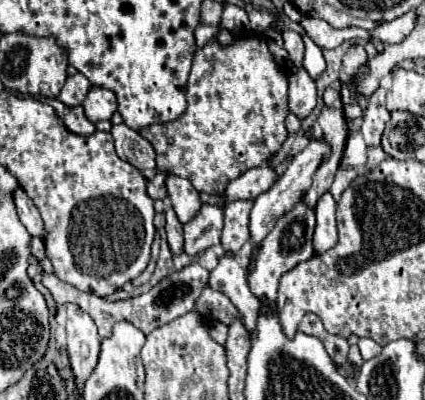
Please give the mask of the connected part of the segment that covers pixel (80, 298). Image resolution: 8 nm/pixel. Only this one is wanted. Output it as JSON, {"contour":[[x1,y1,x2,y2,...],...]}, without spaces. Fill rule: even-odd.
{"contour":[[188,264,182,270,176,270,172,276,166,276,164,280,160,280,150,292,140,294,140,296,130,298,130,300,116,300,116,302,100,298,100,296,96,296,92,292,82,292,76,286,58,280,54,274,44,274,42,284,46,288,50,288,50,292,52,292,52,296,54,296,58,306,62,306,66,302,76,302,84,312,88,312,92,316,92,320,98,326,100,338,108,338,112,334,114,324,120,322,120,320,128,320,130,324,140,328,144,334,148,334,148,332,152,332,152,330,156,330,156,328,160,328,164,324,170,324,172,320,188,314,190,310,194,310,196,298,200,296,202,288,208,284,208,270,202,268,200,264]]}

